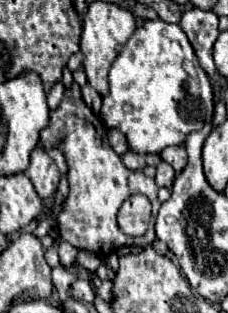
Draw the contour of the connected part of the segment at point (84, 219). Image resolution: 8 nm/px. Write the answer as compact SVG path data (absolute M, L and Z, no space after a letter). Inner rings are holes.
M77 83L69 91L65 91L59 109L51 111L49 125L41 131L41 143L47 145L61 145L67 165L69 165L69 195L65 199L65 207L57 217L59 235L69 241L77 249L87 249L97 255L105 255L117 251L123 245L151 245L153 239L139 239L137 243L133 237L123 235L117 225L117 211L125 199L135 193L147 195L153 203L153 215L159 211L159 199L155 179L145 177L143 171L127 169L119 155L107 141L107 127L105 123L83 103L81 89Z

